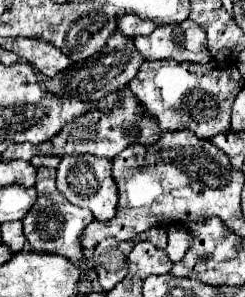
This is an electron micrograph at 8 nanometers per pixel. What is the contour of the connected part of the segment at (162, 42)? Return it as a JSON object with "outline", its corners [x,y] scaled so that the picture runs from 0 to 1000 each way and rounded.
{"outline":[[[784,67],[645,88],[604,121],[555,121],[547,148],[596,202],[710,202],[849,215],[865,202],[841,155],[841,108]]]}

